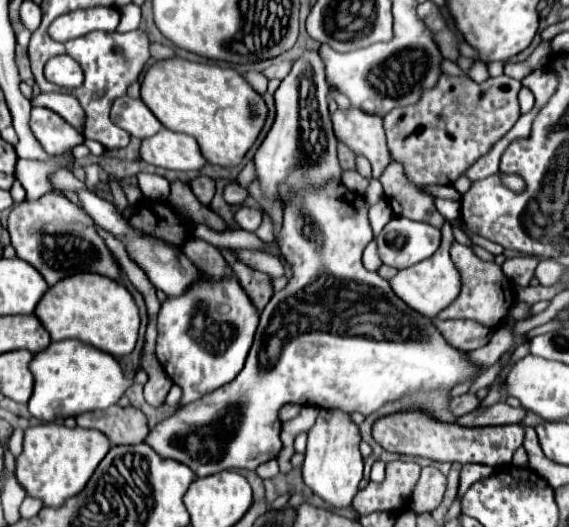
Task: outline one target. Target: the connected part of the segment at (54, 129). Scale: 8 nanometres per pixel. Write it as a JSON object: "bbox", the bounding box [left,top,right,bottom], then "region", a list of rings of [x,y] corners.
{"bbox":[29,106,83,154],"region":[[[35,106],[31,110],[29,128],[47,154],[63,154],[83,142],[77,130],[73,130],[67,122],[63,122],[59,114],[45,108]]]}

